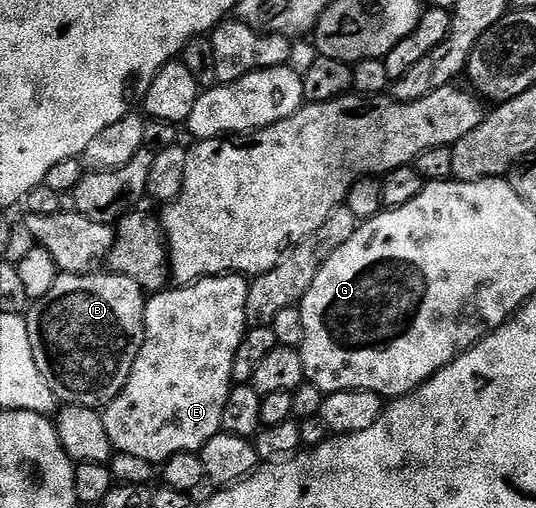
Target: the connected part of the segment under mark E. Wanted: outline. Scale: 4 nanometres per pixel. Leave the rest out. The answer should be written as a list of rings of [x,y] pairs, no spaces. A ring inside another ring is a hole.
[[[211,275],[205,279],[197,279],[195,283],[176,285],[171,289],[155,292],[144,304],[144,344],[134,361],[134,369],[130,369],[130,377],[126,385],[114,397],[112,402],[103,408],[102,414],[106,433],[110,433],[113,448],[119,453],[131,453],[133,457],[142,457],[142,461],[150,461],[153,465],[162,465],[170,457],[183,451],[199,452],[210,441],[210,437],[221,434],[223,425],[223,410],[226,409],[228,395],[233,389],[232,370],[234,357],[238,353],[238,345],[244,339],[244,332],[250,326],[250,312],[248,310],[249,280],[242,275]]]

